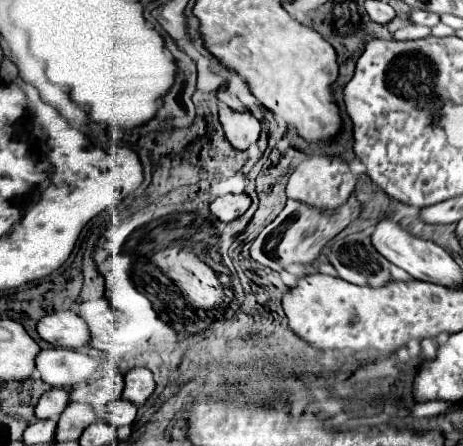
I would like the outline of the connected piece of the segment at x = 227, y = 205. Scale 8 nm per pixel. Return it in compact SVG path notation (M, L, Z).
M241 193L241 195L223 195L217 197L211 203L211 213L219 219L219 221L233 221L237 217L241 217L251 205L249 195Z

